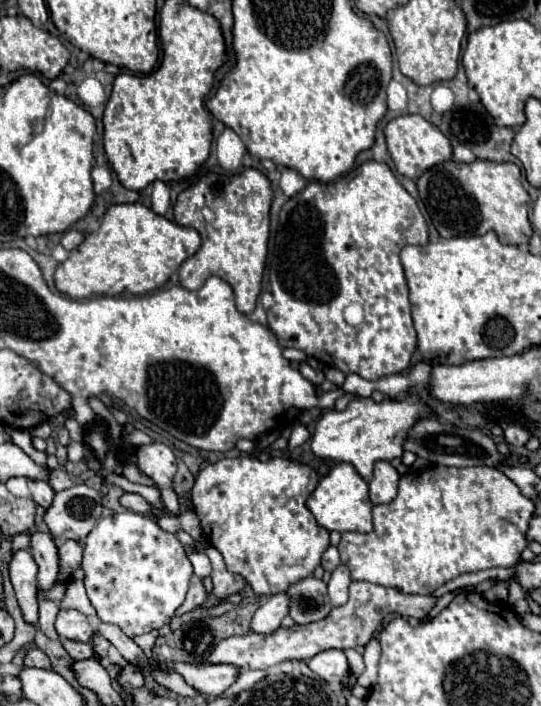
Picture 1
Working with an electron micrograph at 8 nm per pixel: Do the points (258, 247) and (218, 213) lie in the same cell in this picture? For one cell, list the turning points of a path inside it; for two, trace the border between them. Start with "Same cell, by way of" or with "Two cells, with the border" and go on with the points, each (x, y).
Same cell, by way of (261, 240)

